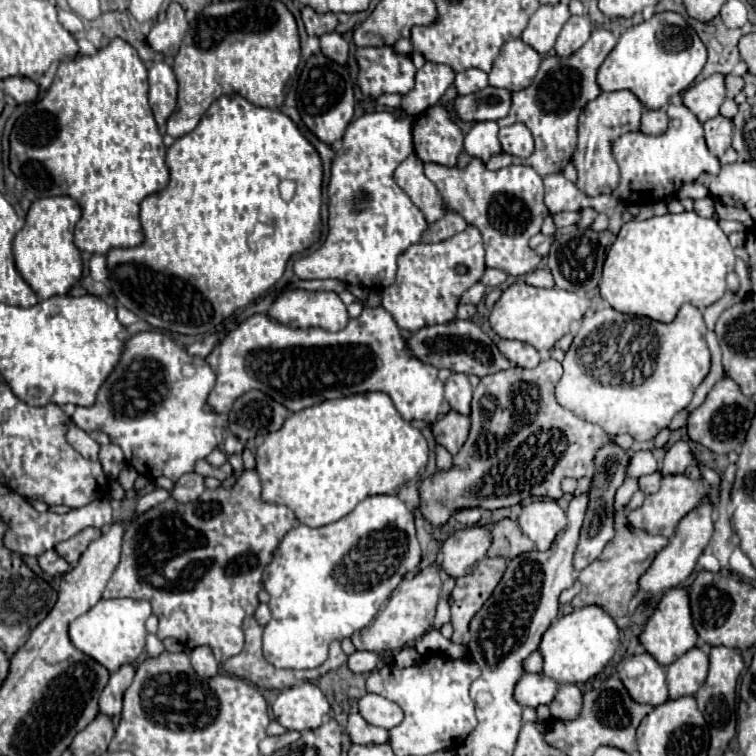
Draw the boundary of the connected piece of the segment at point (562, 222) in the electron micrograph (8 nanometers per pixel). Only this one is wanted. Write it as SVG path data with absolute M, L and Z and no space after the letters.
M557 212L553 216L553 224L555 228L565 228L565 226L571 226L573 222L579 220L579 212Z

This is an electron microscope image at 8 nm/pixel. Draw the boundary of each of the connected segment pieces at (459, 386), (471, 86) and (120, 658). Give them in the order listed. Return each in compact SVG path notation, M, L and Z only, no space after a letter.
M451 372L449 380L445 382L445 398L451 404L451 408L465 414L465 416L469 416L471 396L473 396L473 388L471 388L467 376Z
M477 68L459 72L455 76L455 86L457 86L459 94L471 94L471 92L483 90L487 86L487 74L483 70L477 70Z
M131 598L99 600L87 614L79 616L69 624L69 638L83 654L103 664L109 672L115 672L123 664L135 662L143 652L147 638L145 622L149 616L151 606L145 600L131 600Z

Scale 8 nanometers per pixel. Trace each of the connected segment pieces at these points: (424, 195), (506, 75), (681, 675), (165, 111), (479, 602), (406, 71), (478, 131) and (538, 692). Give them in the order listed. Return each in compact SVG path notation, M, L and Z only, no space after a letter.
M409 154L407 160L403 160L397 166L395 182L411 198L411 202L423 212L427 222L437 222L445 216L441 196L435 184L423 174L423 162L415 154Z
M515 38L501 48L493 70L489 72L489 84L493 88L505 88L509 92L523 90L533 82L539 64L541 54L537 54L531 46L525 46L521 38Z
M691 648L679 660L667 668L669 698L677 700L681 696L693 696L707 678L709 658L703 650Z
M155 62L149 68L149 104L159 126L165 126L177 104L177 80L165 62Z
M483 558L477 568L455 580L451 592L451 624L453 624L453 642L465 642L469 634L469 620L485 604L485 600L495 590L507 568L505 558Z
M391 46L357 48L359 86L363 94L377 98L377 92L407 94L415 84L415 66L409 56L399 56Z
M477 122L467 134L465 134L465 152L473 158L479 158L487 162L491 156L501 152L501 142L497 138L499 126L497 122Z
M525 672L521 676L521 682L517 682L513 696L521 706L537 708L541 704L549 704L557 694L559 684L543 674L529 674Z

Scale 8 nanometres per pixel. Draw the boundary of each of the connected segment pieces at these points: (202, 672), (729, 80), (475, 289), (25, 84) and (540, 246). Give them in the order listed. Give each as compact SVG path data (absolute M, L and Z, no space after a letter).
M197 646L197 648L193 648L191 654L189 654L189 658L191 658L191 664L193 664L195 672L201 678L211 678L219 670L219 662L215 660L213 652L209 650L209 646Z
M727 74L725 76L725 88L727 88L727 98L735 98L743 88L743 78Z
M477 282L477 284L473 284L469 290L465 290L465 294L461 294L459 302L461 302L461 304L479 304L481 298L485 296L485 290L487 290L487 288L485 288L481 282Z
M11 76L7 80L3 80L3 90L17 102L17 104L25 104L25 102L33 102L37 98L39 86L25 78L25 76Z
M537 234L529 240L529 246L533 246L533 250L537 250L537 254L541 256L547 256L549 254L549 246L553 242L553 236L543 236L543 234Z

